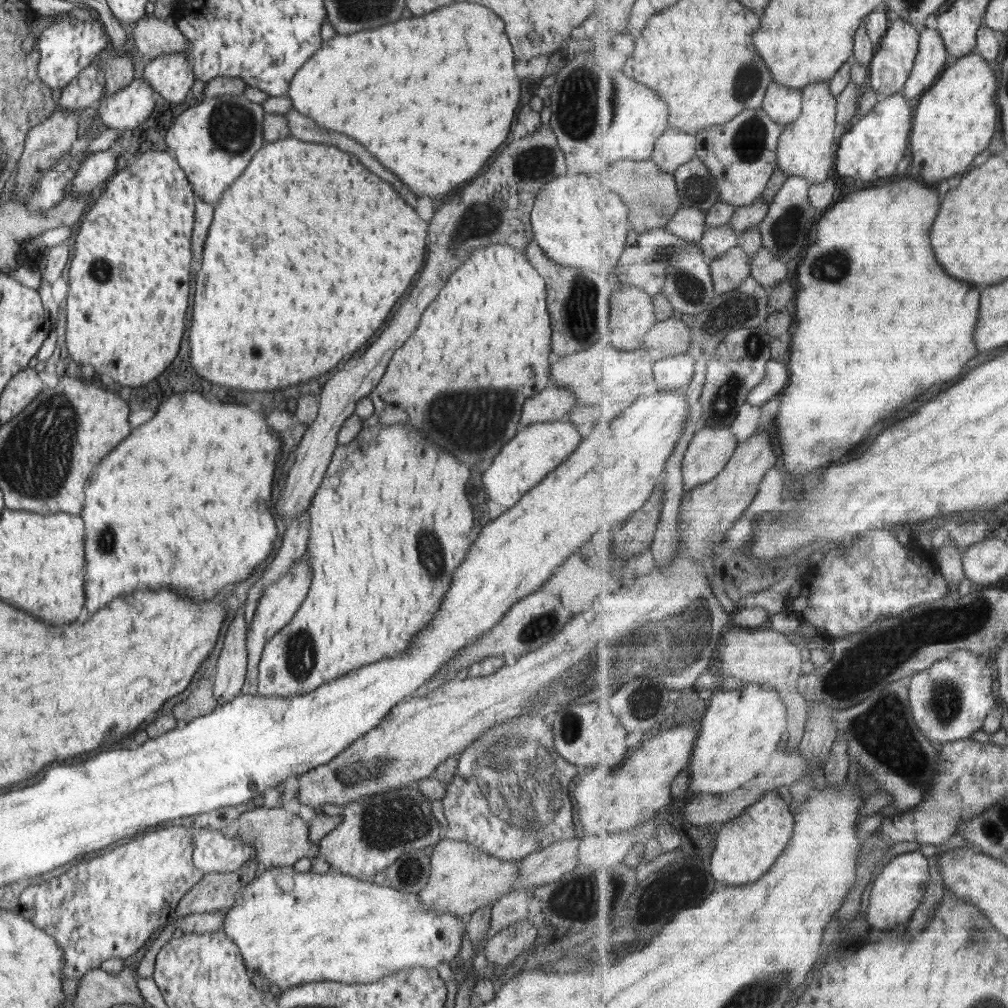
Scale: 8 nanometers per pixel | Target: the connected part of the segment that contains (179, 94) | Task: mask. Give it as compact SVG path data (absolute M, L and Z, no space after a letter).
M175 52L150 60L144 68L143 79L150 83L157 96L180 104L185 101L196 78L190 60L184 53Z

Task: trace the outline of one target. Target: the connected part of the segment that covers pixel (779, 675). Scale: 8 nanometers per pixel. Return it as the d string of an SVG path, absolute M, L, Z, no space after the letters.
M741 624L730 630L724 638L722 672L744 680L746 684L764 683L769 687L778 687L785 696L790 716L789 738L786 751L800 747L801 740L807 731L812 701L801 691L800 677L804 674L804 654L790 636L771 627L757 629L743 627Z

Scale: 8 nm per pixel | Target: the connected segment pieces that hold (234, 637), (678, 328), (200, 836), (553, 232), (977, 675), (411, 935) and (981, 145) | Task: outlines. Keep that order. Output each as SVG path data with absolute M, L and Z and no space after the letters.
M242 607L229 625L224 647L216 667L211 671L213 693L219 706L241 694L247 673L248 652L246 646L247 627L244 607Z
M679 314L672 319L660 321L647 334L646 344L656 362L671 356L688 353L692 348L692 329Z
M198 828L195 832L193 850L193 866L206 873L235 871L248 862L254 860L255 848L239 838L226 838L221 831Z
M566 174L566 176L560 176L550 182L547 182L536 195L534 199L534 206L531 212L531 227L533 230L533 240L536 241L540 248L545 252L545 255L554 260L554 262L560 262L564 266L576 266L576 268L584 268L584 270L592 270L592 272L597 272L600 275L606 275L614 273L617 266L621 263L622 258L625 256L625 251L632 244L634 238L628 238L630 236L630 230L634 230L630 224L631 222L631 212L632 207L624 200L623 196L620 196L619 192L616 192L612 188L600 189L597 184L596 175L587 175L587 174Z
M959 648L952 657L940 660L932 668L915 674L911 681L911 699L919 725L933 741L943 744L970 739L974 732L984 730L988 715L1003 701L999 683L995 680L995 665L991 658L980 656L967 648Z
M292 866L276 867L273 869L262 869L251 884L245 886L241 891L240 898L234 898L232 903L226 908L224 914L224 926L220 931L224 931L229 939L234 940L235 945L240 949L241 958L245 960L245 965L249 968L251 978L254 970L258 970L268 980L270 986L277 984L281 989L287 989L298 984L320 982L322 980L344 982L346 984L368 984L368 982L378 982L384 976L390 976L400 970L408 970L423 966L424 968L436 969L439 964L448 962L453 965L456 955L459 953L463 936L465 936L467 918L457 917L450 913L437 913L427 909L421 903L419 896L414 893L400 892L394 887L377 884L375 881L361 881L360 879L329 870L323 874L313 873L311 870L303 873L294 871Z
M977 50L959 57L956 64L948 67L939 81L925 93L917 108L911 144L913 162L920 166L918 175L925 183L934 186L946 178L965 175L976 158L992 146L1000 118L1003 118L998 90L1000 82L994 66L990 66L988 58Z

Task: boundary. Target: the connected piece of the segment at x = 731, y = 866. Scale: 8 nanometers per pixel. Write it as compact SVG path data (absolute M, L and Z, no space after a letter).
M770 796L748 808L742 816L724 824L711 860L711 872L716 880L743 885L763 879L791 843L797 824L794 813L786 798Z

